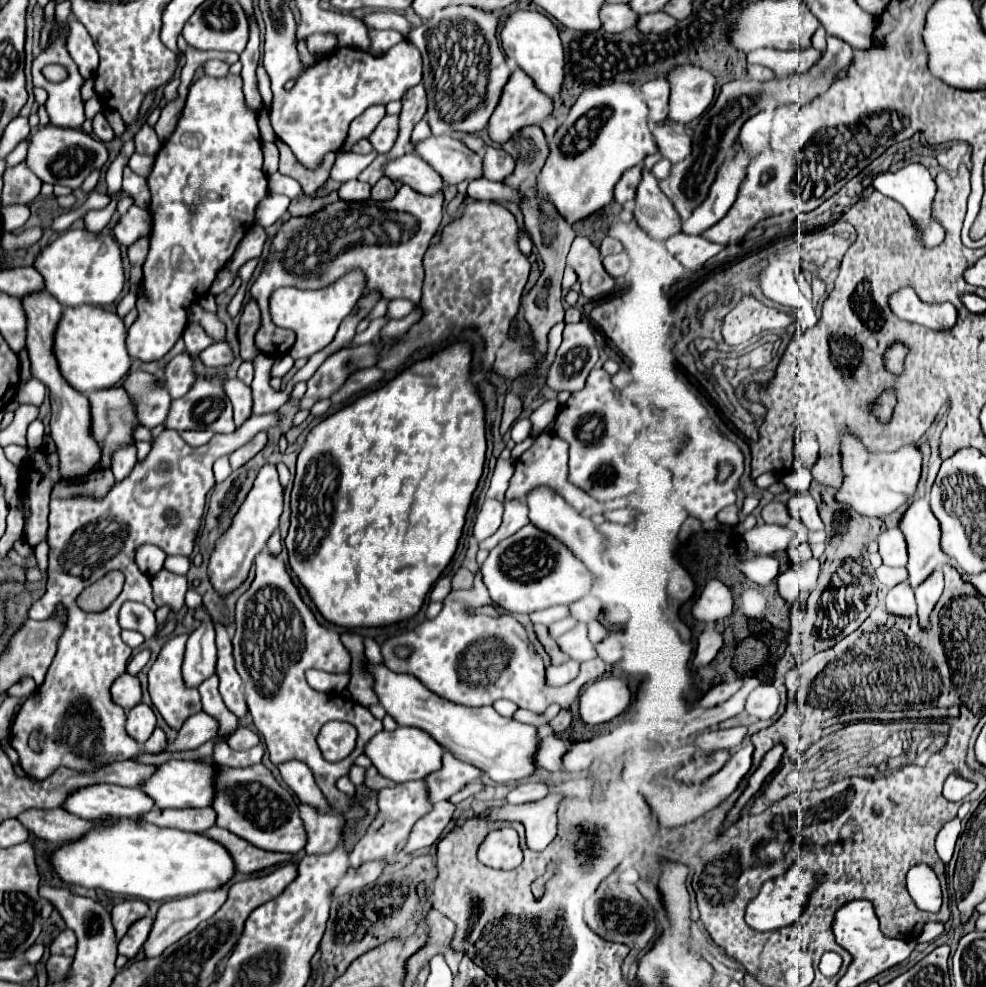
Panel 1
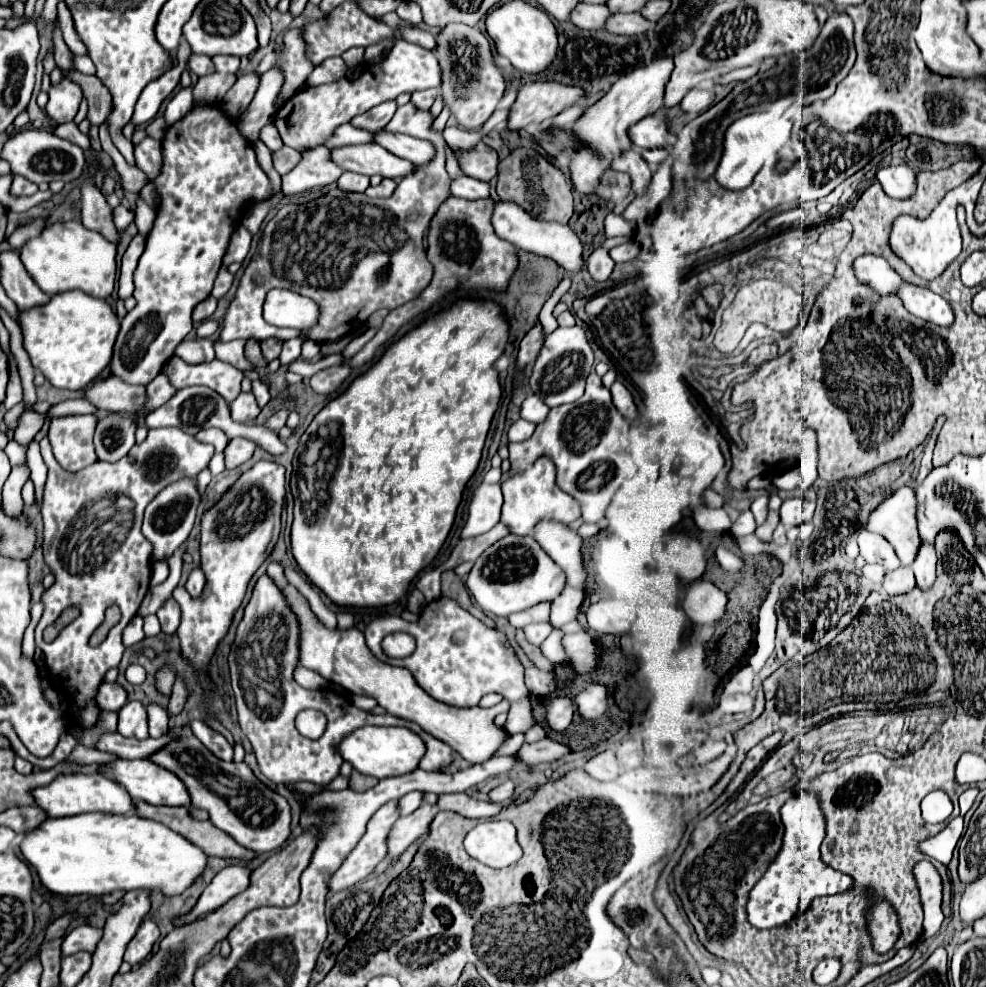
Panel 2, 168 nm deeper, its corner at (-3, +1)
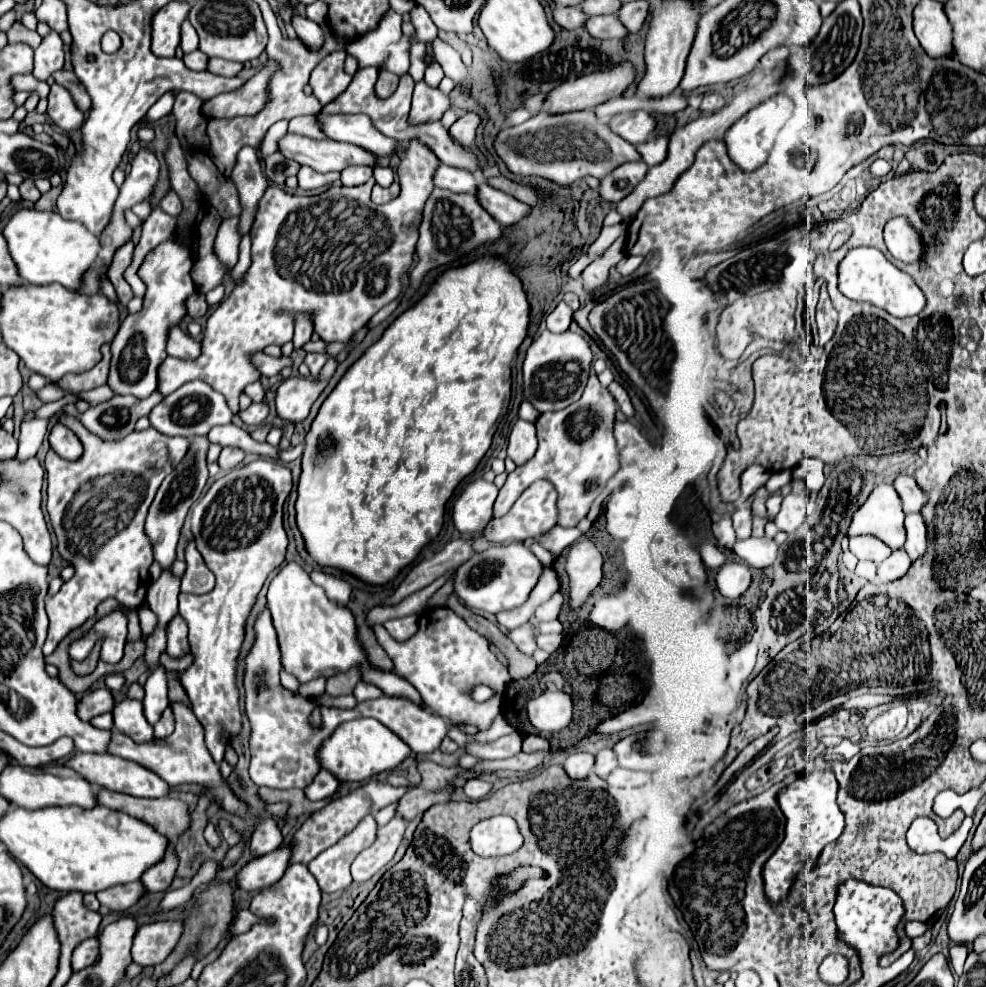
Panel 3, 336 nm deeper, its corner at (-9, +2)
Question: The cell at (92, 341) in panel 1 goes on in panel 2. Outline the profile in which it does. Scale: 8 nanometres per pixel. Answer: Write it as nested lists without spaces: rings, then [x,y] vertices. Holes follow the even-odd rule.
[[[81,291],[53,295],[47,305],[21,313],[23,347],[47,381],[59,389],[85,389],[93,385],[113,359],[113,345],[119,333],[115,311],[103,301]]]

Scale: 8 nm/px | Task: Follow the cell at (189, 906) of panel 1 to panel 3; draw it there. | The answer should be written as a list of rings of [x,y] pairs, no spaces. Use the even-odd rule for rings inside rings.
[[[283,844],[271,854],[247,862],[237,872],[237,888],[245,892],[259,892],[271,886],[285,874],[289,866],[289,858],[291,858],[291,844]]]

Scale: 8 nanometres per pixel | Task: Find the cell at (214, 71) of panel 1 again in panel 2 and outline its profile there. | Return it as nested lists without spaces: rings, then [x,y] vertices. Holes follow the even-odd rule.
[[[191,55],[189,57],[189,69],[199,77],[215,73],[215,65],[213,65],[211,57],[205,57],[205,55]]]

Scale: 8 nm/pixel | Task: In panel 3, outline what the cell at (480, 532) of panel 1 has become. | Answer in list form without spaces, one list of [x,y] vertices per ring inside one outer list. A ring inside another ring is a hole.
[[[483,478],[469,482],[453,502],[451,520],[459,532],[483,532],[491,522],[491,508],[499,488]]]

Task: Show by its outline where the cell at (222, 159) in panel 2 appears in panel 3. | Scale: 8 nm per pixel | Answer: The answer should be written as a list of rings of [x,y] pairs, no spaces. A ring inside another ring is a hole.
[[[179,238],[167,240],[151,250],[139,268],[139,276],[147,284],[147,294],[143,302],[143,310],[137,314],[129,314],[115,340],[111,342],[111,368],[107,384],[115,394],[131,394],[137,398],[147,398],[157,390],[157,368],[165,360],[165,344],[167,332],[171,326],[177,326],[181,318],[187,314],[185,300],[197,292],[189,272],[193,266],[191,250]]]

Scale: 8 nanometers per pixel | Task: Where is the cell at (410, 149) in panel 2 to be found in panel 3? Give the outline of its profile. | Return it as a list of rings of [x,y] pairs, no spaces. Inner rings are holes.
[[[319,112],[315,118],[317,118],[323,134],[331,140],[361,146],[365,150],[371,150],[377,156],[393,156],[397,150],[397,142],[383,136],[371,124],[371,118],[367,118],[365,114],[323,116],[323,112]]]

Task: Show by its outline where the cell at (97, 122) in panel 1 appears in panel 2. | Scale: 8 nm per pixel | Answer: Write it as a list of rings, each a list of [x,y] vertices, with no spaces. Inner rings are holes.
[[[73,71],[67,77],[81,85],[83,95],[89,101],[87,119],[97,127],[103,125],[105,119],[109,117],[109,109],[111,109],[111,97],[109,97],[109,91],[105,89],[105,85],[101,85],[101,81],[97,81],[97,77],[89,77],[79,71]]]

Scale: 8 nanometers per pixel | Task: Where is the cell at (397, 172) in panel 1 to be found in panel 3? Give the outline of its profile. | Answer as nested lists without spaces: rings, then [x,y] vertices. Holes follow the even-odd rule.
[[[287,132],[279,142],[277,150],[287,156],[289,160],[295,160],[301,166],[309,166],[317,172],[341,172],[347,166],[363,164],[363,166],[377,166],[377,158],[347,142],[335,142],[335,140],[315,140],[309,136],[299,136],[293,132]]]

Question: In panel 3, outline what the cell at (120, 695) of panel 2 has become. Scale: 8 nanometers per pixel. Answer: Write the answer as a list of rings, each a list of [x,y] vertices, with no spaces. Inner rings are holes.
[[[107,688],[85,692],[77,700],[77,716],[83,722],[89,722],[93,716],[99,716],[99,714],[111,712],[111,710],[113,710],[113,696]]]

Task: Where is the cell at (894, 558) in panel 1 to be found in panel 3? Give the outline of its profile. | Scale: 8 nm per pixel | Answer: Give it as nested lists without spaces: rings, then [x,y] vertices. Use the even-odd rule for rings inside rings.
[[[851,536],[849,550],[859,560],[871,560],[871,562],[881,562],[891,554],[887,544],[879,542],[875,536]]]

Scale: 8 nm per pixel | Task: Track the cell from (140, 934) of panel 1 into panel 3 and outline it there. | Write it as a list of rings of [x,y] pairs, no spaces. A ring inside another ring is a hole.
[[[161,920],[143,924],[133,938],[133,962],[141,966],[157,966],[167,960],[183,932],[181,920]]]

